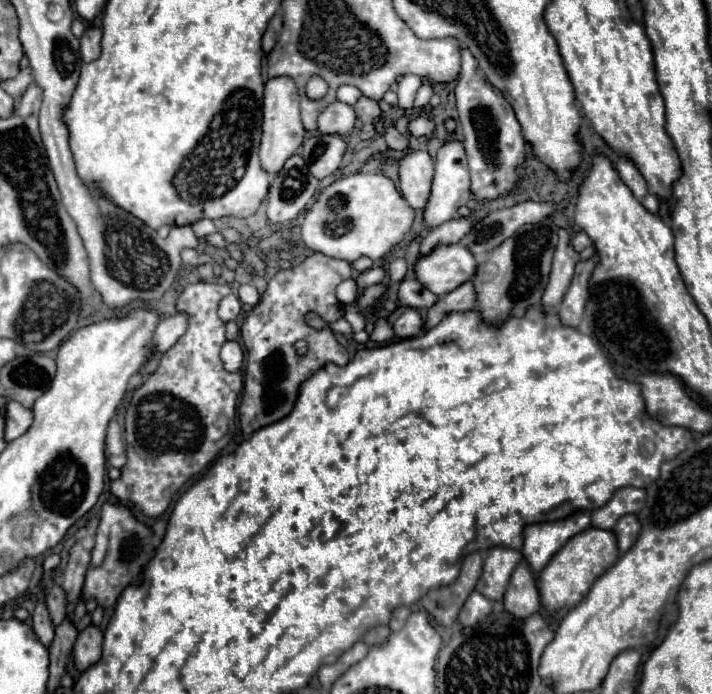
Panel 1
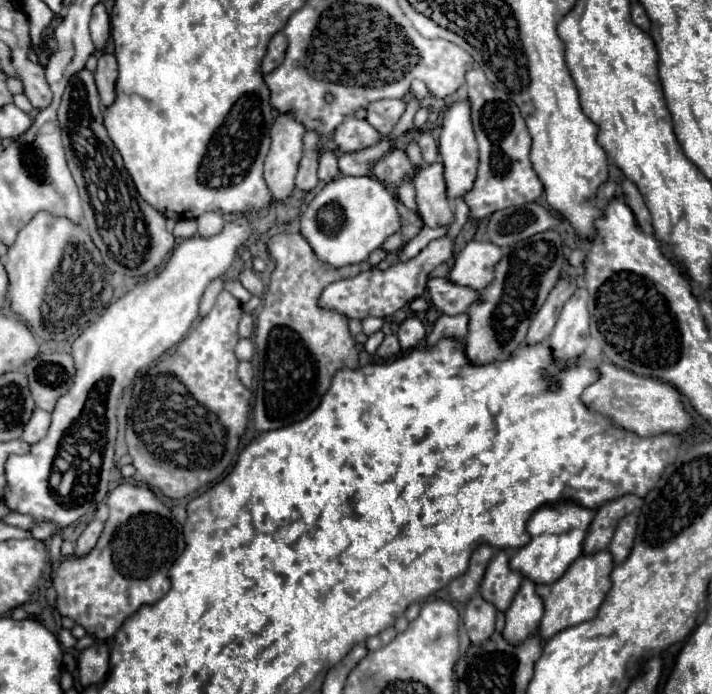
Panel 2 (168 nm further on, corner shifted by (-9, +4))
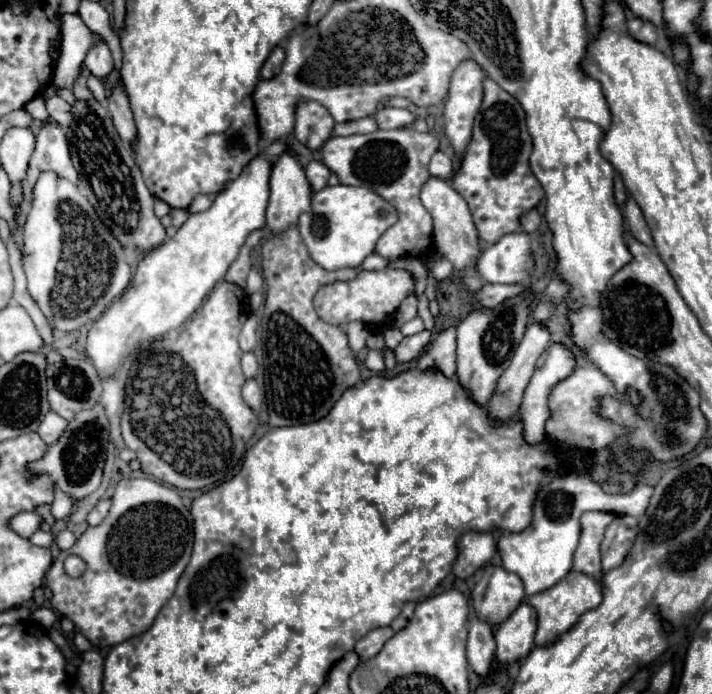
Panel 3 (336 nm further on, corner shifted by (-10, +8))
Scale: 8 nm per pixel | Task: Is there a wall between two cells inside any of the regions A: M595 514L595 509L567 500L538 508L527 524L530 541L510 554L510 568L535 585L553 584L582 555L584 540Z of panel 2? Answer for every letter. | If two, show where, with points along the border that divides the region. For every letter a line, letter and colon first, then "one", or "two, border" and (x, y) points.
A: one

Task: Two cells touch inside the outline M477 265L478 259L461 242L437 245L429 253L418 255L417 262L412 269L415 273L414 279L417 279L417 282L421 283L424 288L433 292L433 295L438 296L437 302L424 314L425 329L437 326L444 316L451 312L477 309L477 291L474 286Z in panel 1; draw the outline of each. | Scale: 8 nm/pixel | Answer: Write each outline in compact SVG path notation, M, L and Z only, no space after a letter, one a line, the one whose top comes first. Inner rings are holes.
M460 242L437 245L429 253L419 254L412 270L415 273L414 279L417 279L417 282L433 292L433 295L441 297L452 292L464 282L474 279L477 265L478 259Z
M474 279L464 282L452 292L438 297L437 302L424 314L425 329L437 326L446 314L469 309L477 309L477 291L475 291Z

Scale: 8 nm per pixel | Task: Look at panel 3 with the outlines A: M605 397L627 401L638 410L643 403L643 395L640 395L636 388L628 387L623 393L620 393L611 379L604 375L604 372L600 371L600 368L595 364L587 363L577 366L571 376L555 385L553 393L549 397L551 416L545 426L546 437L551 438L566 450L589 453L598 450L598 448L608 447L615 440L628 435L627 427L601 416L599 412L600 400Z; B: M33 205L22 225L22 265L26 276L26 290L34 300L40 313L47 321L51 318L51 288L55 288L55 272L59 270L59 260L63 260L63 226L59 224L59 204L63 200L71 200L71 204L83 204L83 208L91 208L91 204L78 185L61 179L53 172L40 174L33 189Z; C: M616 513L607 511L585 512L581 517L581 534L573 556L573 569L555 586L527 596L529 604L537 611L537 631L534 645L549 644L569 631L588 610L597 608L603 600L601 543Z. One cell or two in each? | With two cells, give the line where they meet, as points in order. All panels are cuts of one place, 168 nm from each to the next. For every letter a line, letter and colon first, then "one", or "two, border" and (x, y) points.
A: one
B: one
C: two, border (572, 569), (586, 573), (600, 579)

